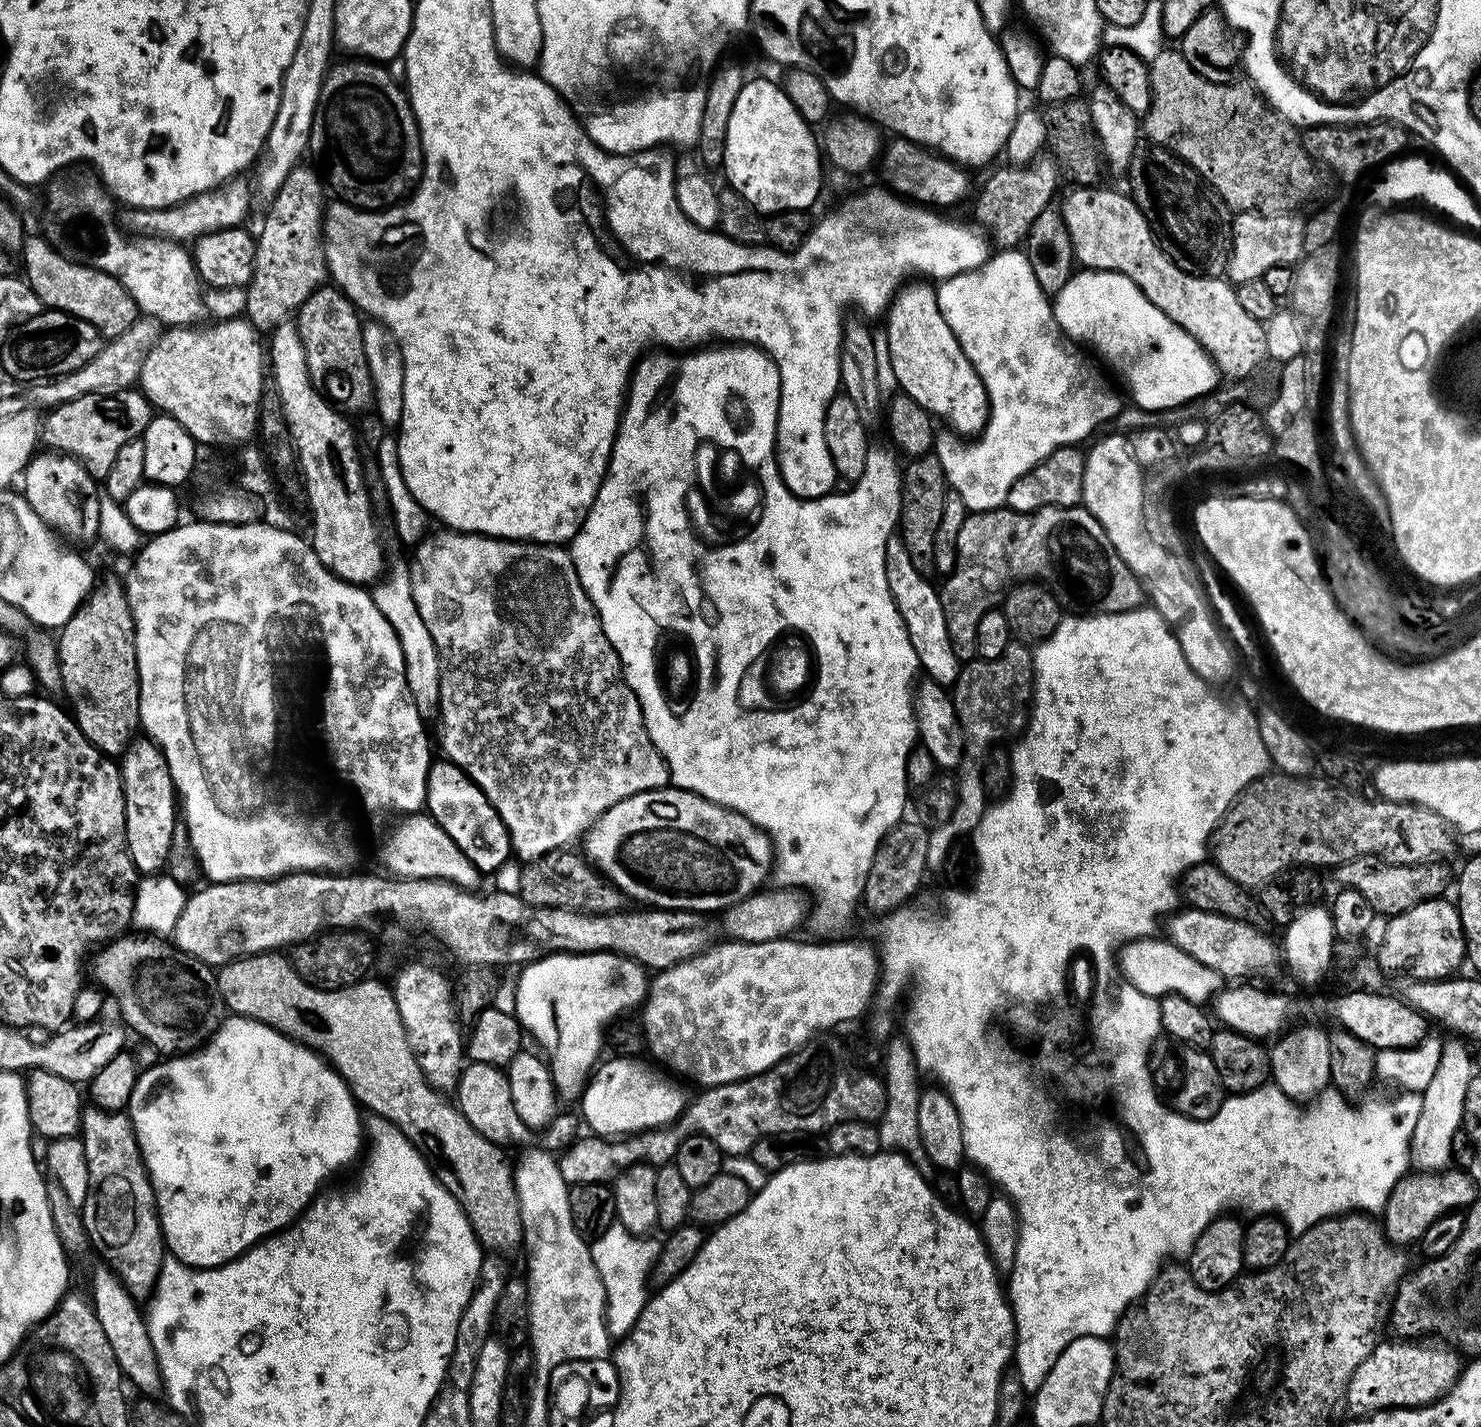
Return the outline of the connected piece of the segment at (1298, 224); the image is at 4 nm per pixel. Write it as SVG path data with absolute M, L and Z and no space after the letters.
M1241 212L1232 220L1232 253L1228 256L1226 276L1237 286L1261 279L1271 267L1295 265L1304 255L1304 220L1299 215L1263 216L1260 212Z

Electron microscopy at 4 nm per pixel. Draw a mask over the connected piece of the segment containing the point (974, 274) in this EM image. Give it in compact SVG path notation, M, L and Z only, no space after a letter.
M1000 250L996 253L989 255L981 268L975 268L969 272L952 276L949 280L939 281L936 288L938 310L942 310L942 318L946 318L950 330L954 330L966 358L970 358L974 370L982 378L984 389L988 395L988 421L984 431L980 433L978 438L972 438L965 442L963 439L954 438L953 433L948 430L944 430L944 433L941 431L935 437L934 454L942 462L947 487L961 495L962 502L969 513L989 512L995 508L1005 507L1010 494L1010 486L1014 486L1014 482L1018 482L1018 478L1025 476L1034 465L1042 463L1054 450L1079 445L1081 443L1079 440L1086 439L1099 424L1114 419L1118 414L1120 416L1122 412L1122 409L1120 410L1120 400L1116 397L1115 390L1104 381L1103 374L1079 352L1081 349L1060 331L1056 316L1052 312L1053 301L1045 296L1042 286L1038 286L1038 278L1034 278L1034 270L1030 270L1027 255L1020 250Z

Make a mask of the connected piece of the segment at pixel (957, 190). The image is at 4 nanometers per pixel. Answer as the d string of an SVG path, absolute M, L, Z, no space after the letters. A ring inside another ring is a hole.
M892 138L882 148L882 165L884 164L884 180L889 189L901 198L911 198L924 206L940 204L956 204L968 192L968 176L961 165L947 159L937 158L929 152L927 147L913 144L903 138ZM936 159L936 160L935 160ZM928 176L941 176L948 180L939 184L936 180L928 180Z

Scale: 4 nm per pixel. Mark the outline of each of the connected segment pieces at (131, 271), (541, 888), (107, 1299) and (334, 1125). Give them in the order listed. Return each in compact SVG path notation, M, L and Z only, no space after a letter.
M144 236L133 248L108 248L108 264L104 264L104 272L108 272L134 298L137 309L156 320L161 320L164 326L196 326L204 316L204 300L200 297L202 281L196 274L196 265L187 247L181 246L175 240L162 240L158 236Z
M567 847L555 848L534 860L527 861L520 872L520 889L518 895L535 908L569 908L575 912L590 912L594 916L604 916L604 908L613 912L625 907L626 897L619 892L600 871L598 871L587 856L579 851L568 852Z
M100 1266L100 1269L93 1274L90 1303L96 1310L98 1322L102 1322L102 1330L106 1330L106 1338L110 1338L114 1358L118 1358L118 1366L126 1377L127 1383L129 1380L145 1397L159 1397L162 1392L160 1367L148 1333L145 1313L141 1305L126 1291L124 1283L114 1275L111 1268Z
M235 1014L229 1015L228 1018L229 1020L225 1024L223 1021L208 1037L203 1046L197 1047L187 1054L176 1054L171 1058L161 1059L164 1061L154 1065L153 1068L145 1067L136 1079L136 1085L130 1094L126 1109L128 1115L132 1117L134 1130L140 1134L144 1132L144 1104L157 1104L158 1107L164 1108L165 1120L164 1129L160 1132L160 1149L157 1150L156 1157L153 1160L151 1157L150 1160L152 1189L156 1195L156 1210L160 1213L160 1229L164 1231L164 1243L167 1251L175 1259L181 1260L188 1267L197 1270L219 1268L222 1264L229 1264L243 1252L260 1243L265 1236L271 1236L287 1228L312 1203L317 1193L325 1187L324 1179L331 1172L342 1171L356 1155L359 1157L362 1152L362 1144L360 1148L360 1136L362 1140L361 1109L353 1100L348 1083L336 1073L336 1069L323 1056L313 1052L310 1048L305 1048L302 1044L297 1044L295 1040L288 1039L283 1033L260 1020Z

